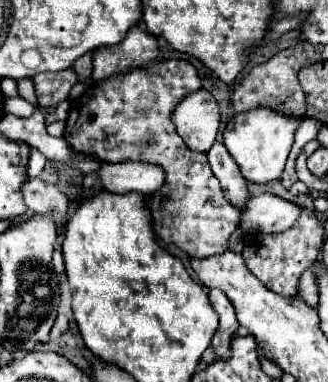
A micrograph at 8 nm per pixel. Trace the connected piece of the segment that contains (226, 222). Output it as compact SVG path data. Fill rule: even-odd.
M170 59L152 65L150 69L144 67L128 69L126 73L118 73L106 81L98 81L84 95L80 95L70 103L64 137L70 143L70 147L74 147L78 153L96 155L104 163L116 163L128 159L158 163L166 171L166 185L156 195L148 197L146 203L146 207L154 215L154 231L162 241L178 245L192 257L210 257L220 255L228 249L228 239L238 227L240 211L224 199L220 183L208 165L206 153L190 153L190 149L186 149L186 143L182 141L182 137L178 137L176 127L170 121L170 113L174 111L176 103L196 89L200 89L196 69L192 63L184 59Z

